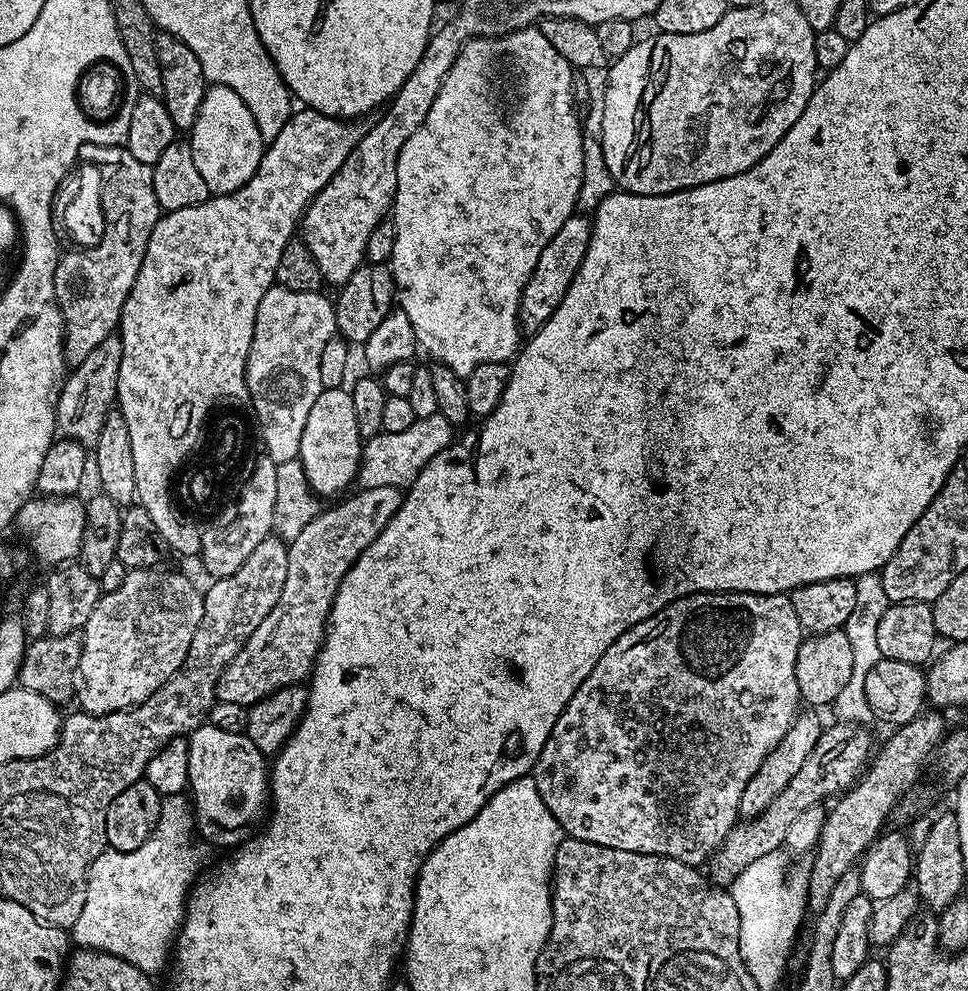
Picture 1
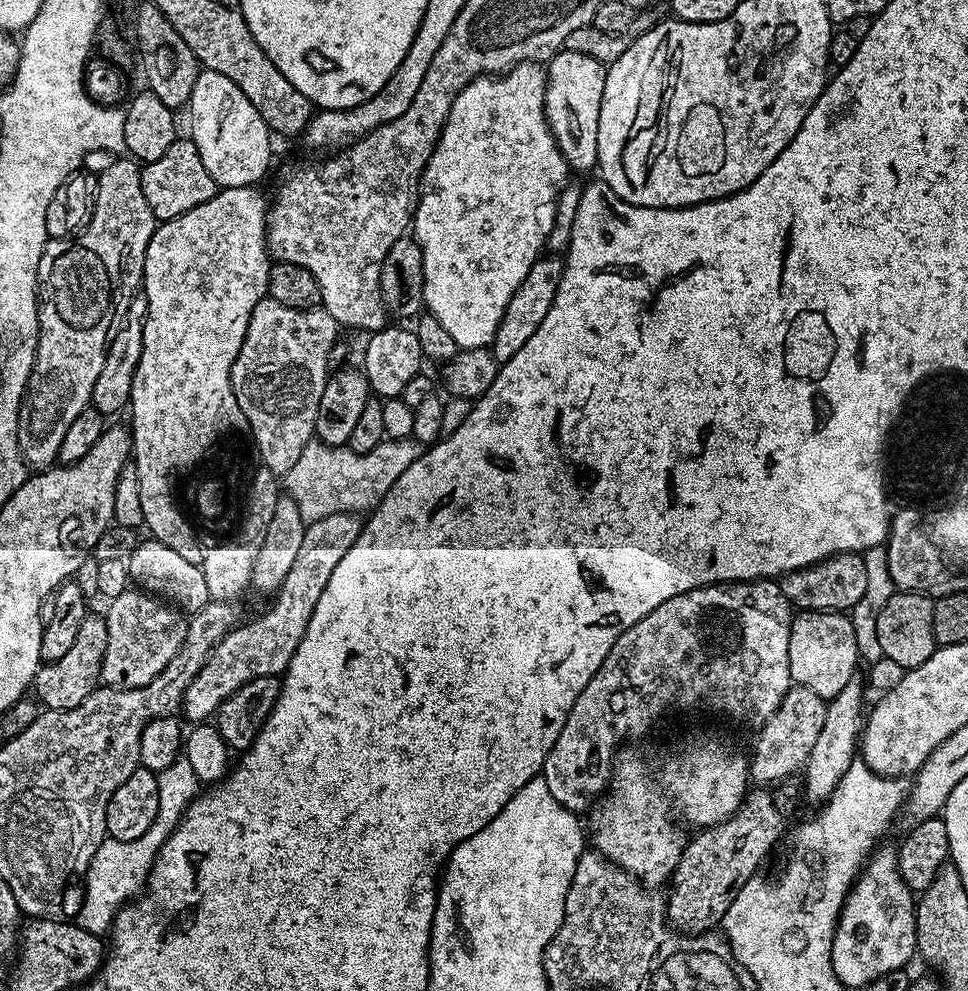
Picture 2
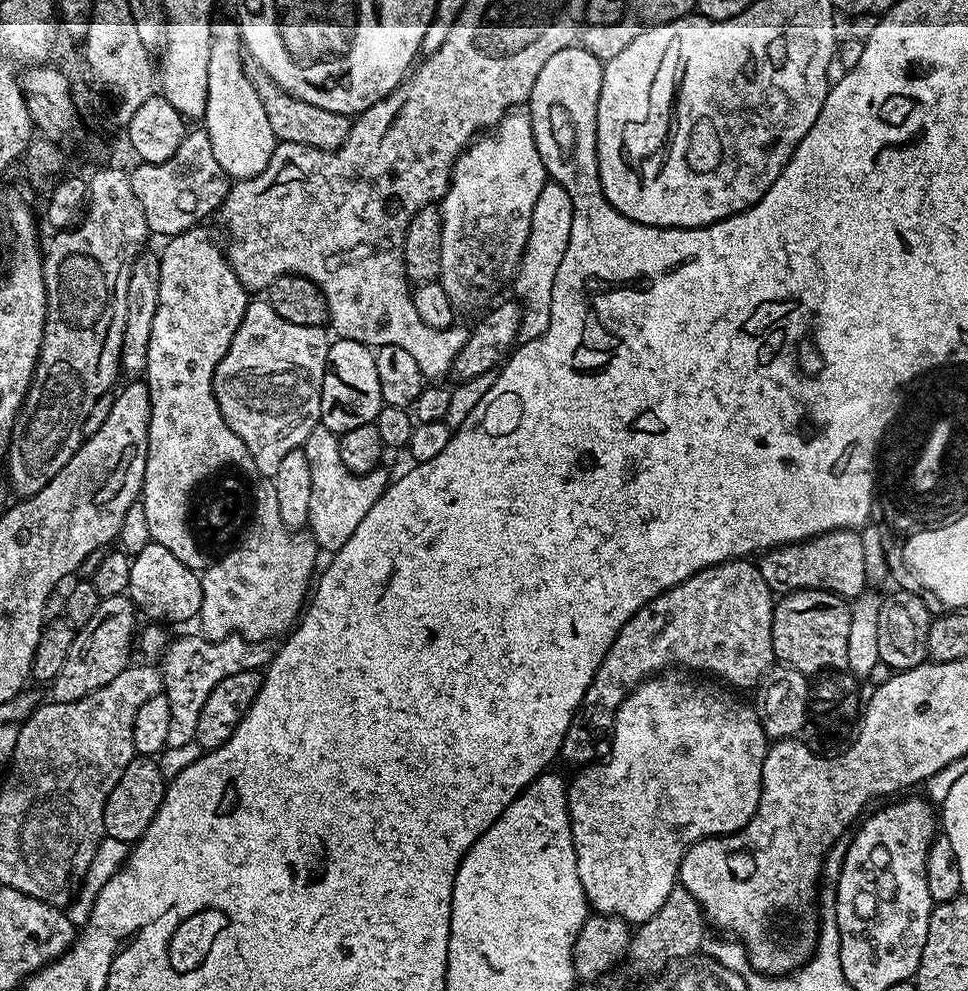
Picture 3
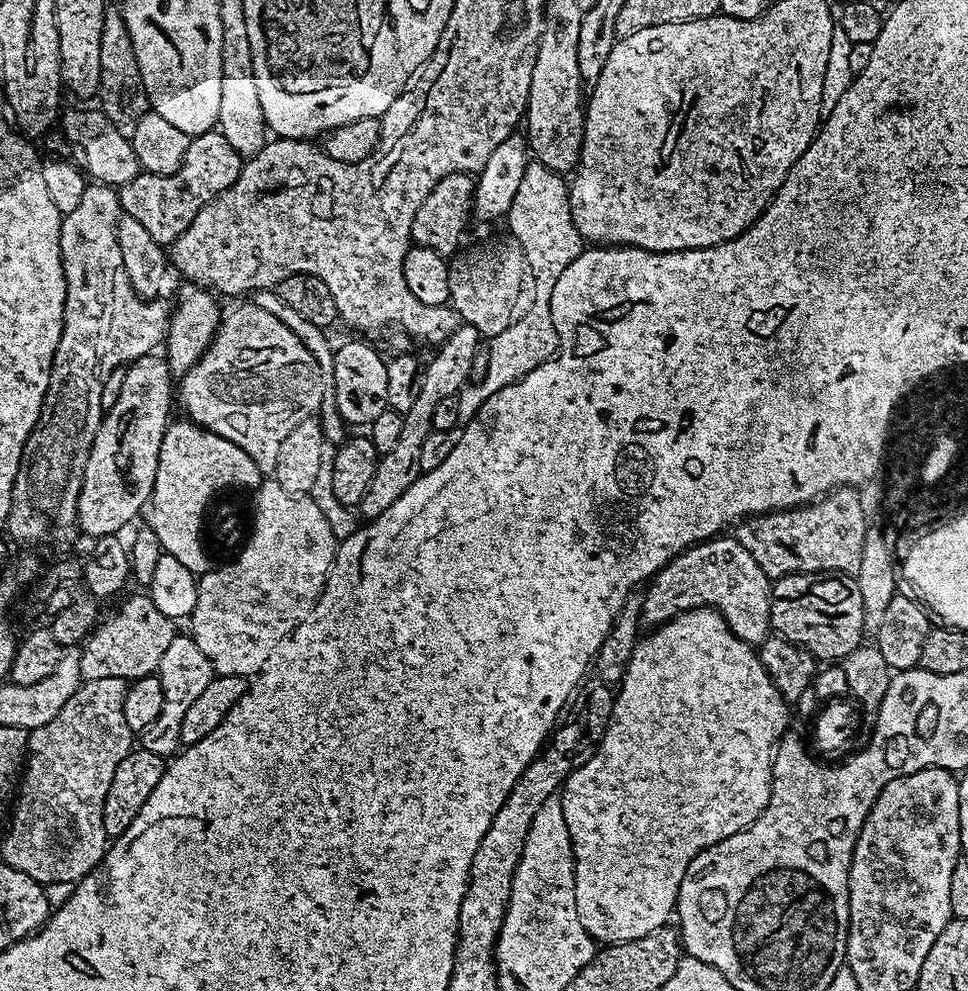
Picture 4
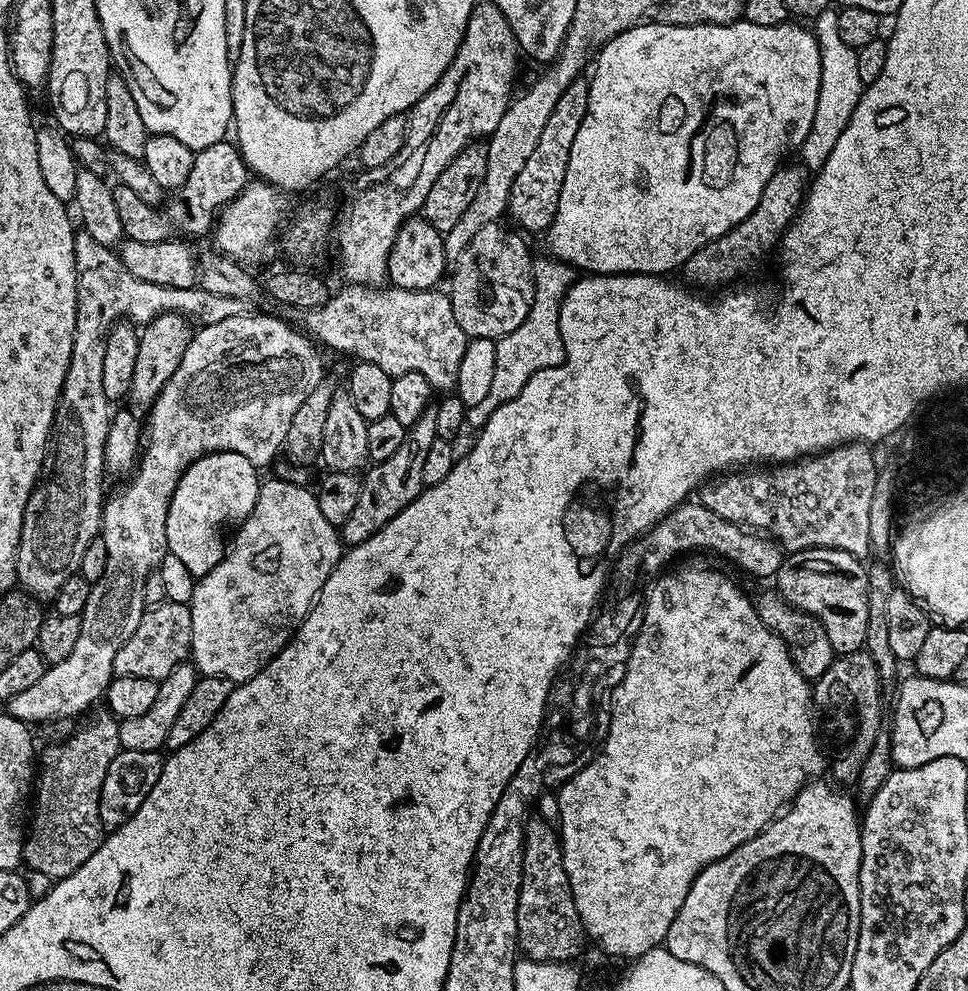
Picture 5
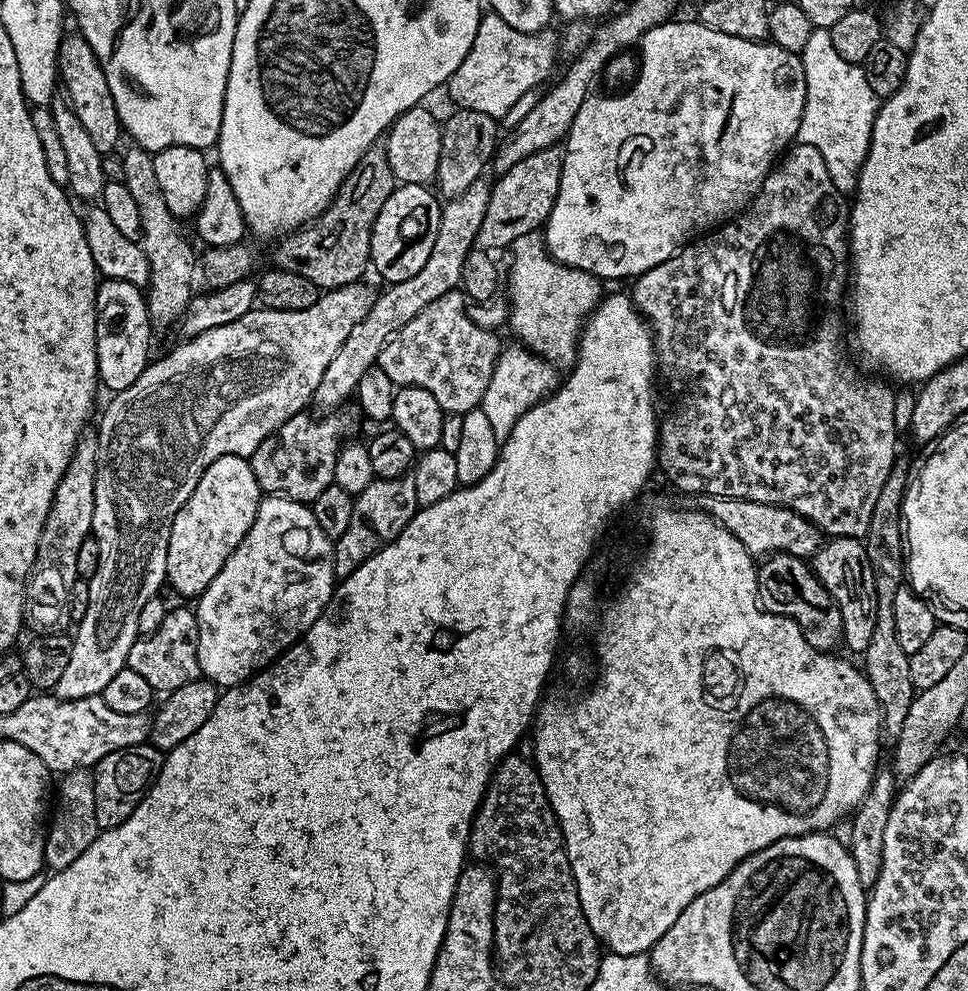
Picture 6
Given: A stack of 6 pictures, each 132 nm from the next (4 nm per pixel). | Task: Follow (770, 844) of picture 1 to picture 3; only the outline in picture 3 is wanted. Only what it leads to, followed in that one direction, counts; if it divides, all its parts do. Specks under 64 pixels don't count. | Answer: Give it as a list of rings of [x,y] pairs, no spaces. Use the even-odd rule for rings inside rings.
[[[677,886],[670,890],[670,898],[666,898],[662,910],[658,910],[654,918],[639,925],[631,933],[626,960],[632,963],[632,968],[636,972],[663,973],[667,969],[664,967],[671,960],[687,961],[703,949],[706,939],[704,928],[706,929],[706,921],[699,902],[685,888]]]

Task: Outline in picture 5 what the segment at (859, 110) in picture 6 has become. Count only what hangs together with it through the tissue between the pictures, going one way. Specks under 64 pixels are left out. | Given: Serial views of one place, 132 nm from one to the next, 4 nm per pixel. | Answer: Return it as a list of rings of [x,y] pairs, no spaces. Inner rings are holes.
[[[829,10],[815,17],[814,31],[822,58],[822,78],[818,86],[818,106],[814,110],[810,134],[806,134],[804,145],[798,149],[799,159],[809,170],[819,170],[826,158],[830,158],[830,150],[834,150],[838,134],[846,130],[846,122],[850,122],[850,114],[854,114],[854,106],[858,106],[860,94],[866,87],[862,79],[858,78],[857,49],[842,42],[842,34],[838,30],[838,11]]]

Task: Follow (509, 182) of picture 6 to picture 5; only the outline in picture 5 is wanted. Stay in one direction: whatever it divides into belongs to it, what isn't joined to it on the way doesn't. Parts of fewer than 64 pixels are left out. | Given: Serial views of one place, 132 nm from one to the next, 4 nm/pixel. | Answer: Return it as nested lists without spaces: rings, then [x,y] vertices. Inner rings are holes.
[[[579,78],[570,82],[570,86],[566,86],[562,98],[558,98],[558,103],[554,105],[554,111],[546,121],[542,135],[534,145],[534,151],[522,165],[522,170],[518,173],[518,178],[514,178],[514,186],[510,190],[507,215],[512,216],[511,223],[517,229],[525,233],[544,234],[554,222],[558,198],[562,194],[562,182],[566,182],[566,166],[570,166],[570,146],[574,146],[574,137],[578,135],[578,126],[582,126],[582,118],[586,118],[586,106],[589,102],[588,80]]]

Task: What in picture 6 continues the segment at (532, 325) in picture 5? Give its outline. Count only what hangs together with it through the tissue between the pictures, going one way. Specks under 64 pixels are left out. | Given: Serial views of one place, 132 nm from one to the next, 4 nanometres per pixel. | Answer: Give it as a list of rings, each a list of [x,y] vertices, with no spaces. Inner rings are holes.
[[[505,347],[501,351],[494,366],[494,374],[490,376],[490,386],[486,386],[486,394],[480,399],[481,410],[486,414],[494,434],[502,442],[507,440],[510,430],[514,430],[518,420],[539,400],[549,395],[558,384],[558,369],[555,364],[549,364],[529,348],[515,347]]]

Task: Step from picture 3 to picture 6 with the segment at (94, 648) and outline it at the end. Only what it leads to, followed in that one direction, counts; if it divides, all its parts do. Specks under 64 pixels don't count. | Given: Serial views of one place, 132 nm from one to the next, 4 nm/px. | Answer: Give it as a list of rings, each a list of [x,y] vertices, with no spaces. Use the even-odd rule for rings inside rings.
[[[169,607],[166,618],[162,618],[162,626],[158,626],[154,634],[140,636],[134,642],[134,646],[130,646],[126,667],[142,674],[142,678],[150,682],[152,691],[156,694],[167,694],[178,690],[178,686],[186,686],[186,682],[201,679],[195,611],[191,607]]]

